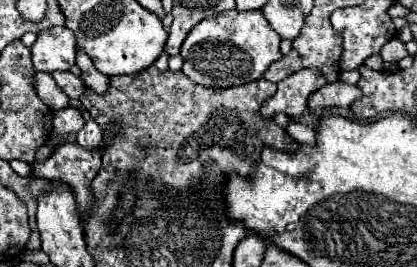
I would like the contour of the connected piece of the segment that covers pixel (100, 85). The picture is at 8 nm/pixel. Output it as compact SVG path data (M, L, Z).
M78 50L78 54L76 54L76 64L80 66L82 76L86 76L86 84L88 84L96 94L106 94L106 92L108 92L108 82L110 82L110 78L104 76L104 74L100 74L100 72L94 68L92 60L90 60L82 50Z

